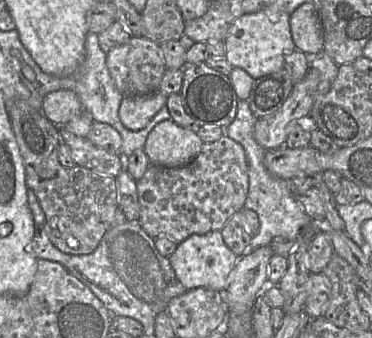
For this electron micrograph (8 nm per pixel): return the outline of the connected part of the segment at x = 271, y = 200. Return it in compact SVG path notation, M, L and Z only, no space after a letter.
M240 100L237 103L237 113L233 122L224 129L224 134L235 140L243 147L248 166L248 195L244 203L245 209L254 210L259 217L260 227L254 234L249 248L246 253L264 246L270 246L276 255L287 257L291 248L295 244L300 231L306 226L312 226L317 235L321 230L328 228L323 227L322 221L313 221L313 219L305 212L302 205L297 201L295 195L289 188L289 180L280 179L272 176L264 165L264 156L267 150L260 146L254 138L254 126L258 118L253 114L247 100Z

